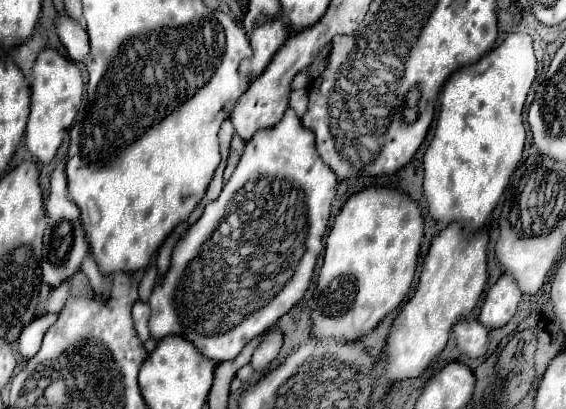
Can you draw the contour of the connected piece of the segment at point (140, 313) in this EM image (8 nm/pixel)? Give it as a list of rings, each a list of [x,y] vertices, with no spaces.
[[[136,302],[132,308],[132,320],[134,320],[134,328],[138,332],[140,342],[144,342],[150,332],[148,332],[148,320],[150,320],[150,308],[144,302]]]

